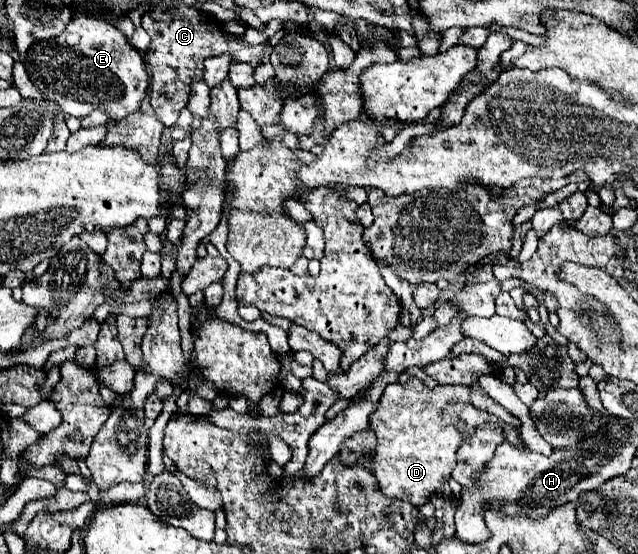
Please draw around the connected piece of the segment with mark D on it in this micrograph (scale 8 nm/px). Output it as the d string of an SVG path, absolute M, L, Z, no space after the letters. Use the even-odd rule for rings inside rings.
M409 379L407 383L387 385L375 413L369 417L373 423L379 447L373 457L373 473L383 495L391 499L407 499L413 505L423 505L429 501L429 495L443 493L443 485L451 479L455 467L455 453L463 443L465 435L473 435L477 427L495 423L503 429L505 441L523 445L519 427L507 425L501 419L473 407L471 387L463 385L438 385L427 389L419 379ZM457 423L465 423L465 433L457 429Z

